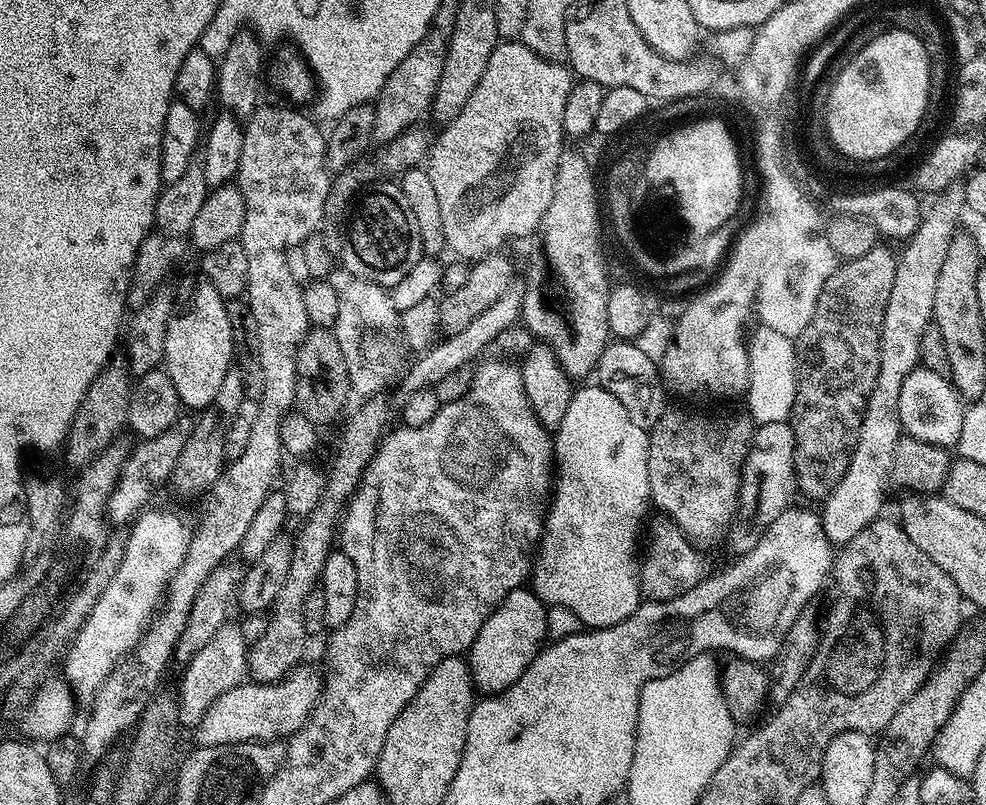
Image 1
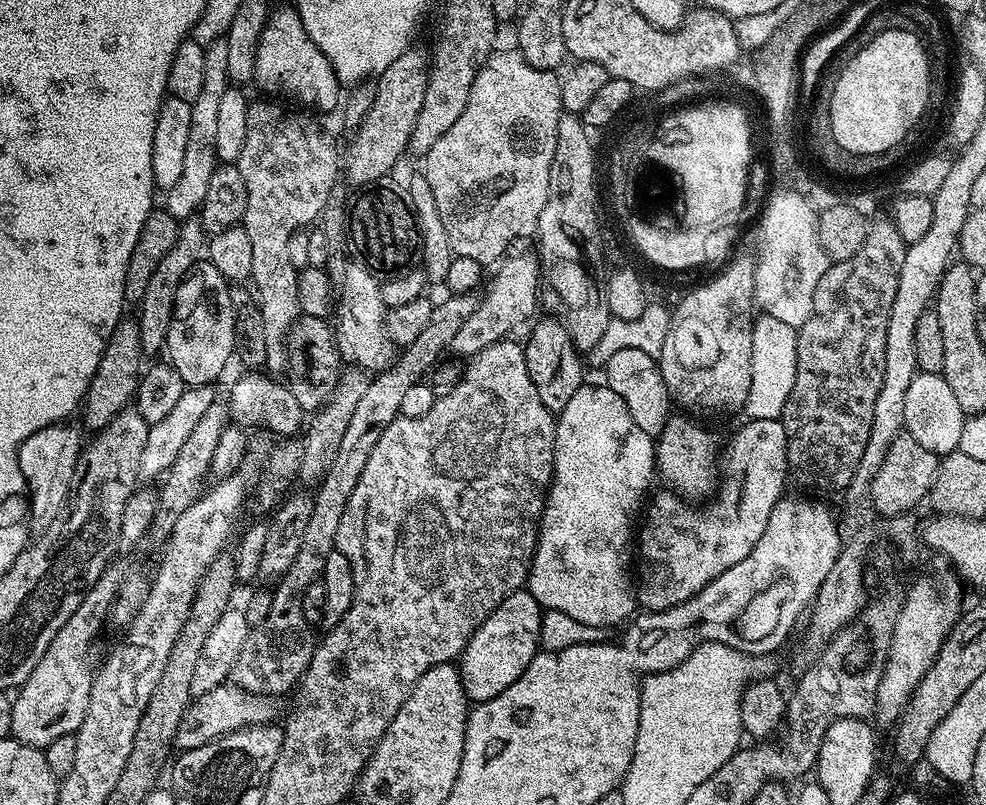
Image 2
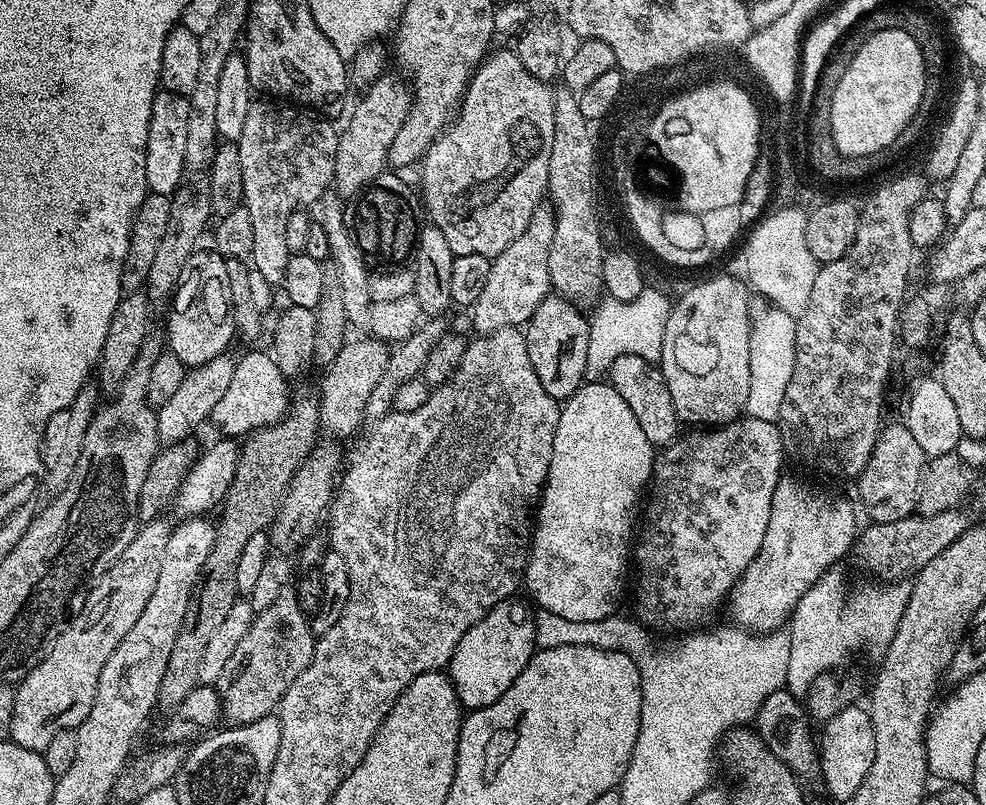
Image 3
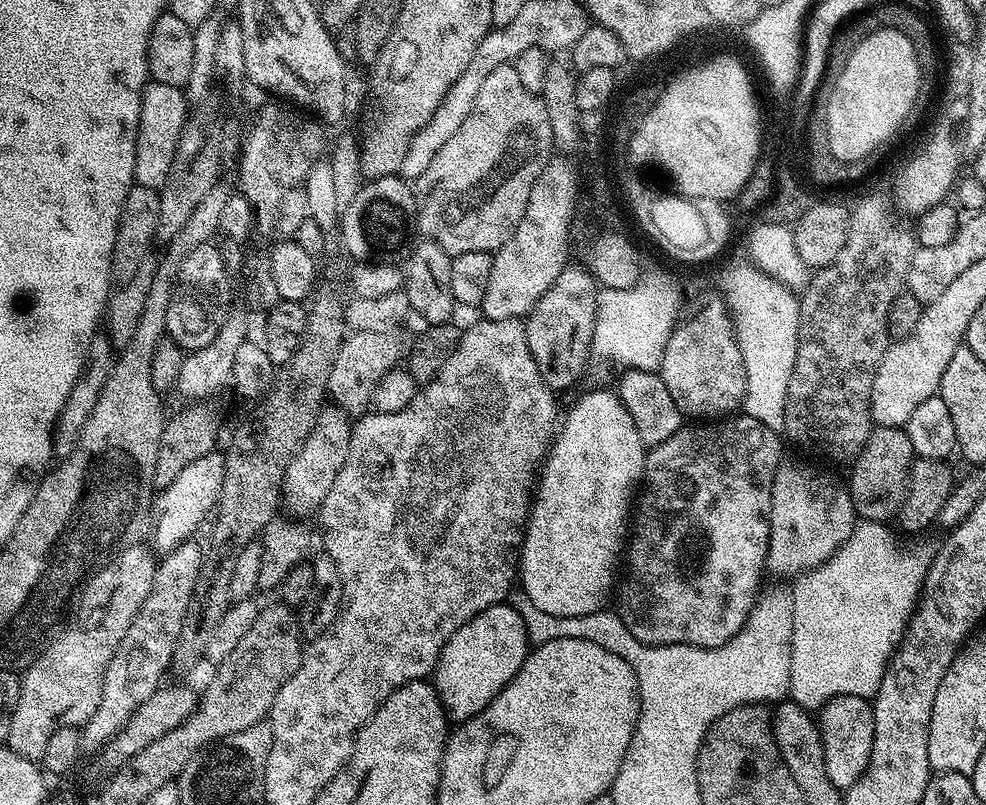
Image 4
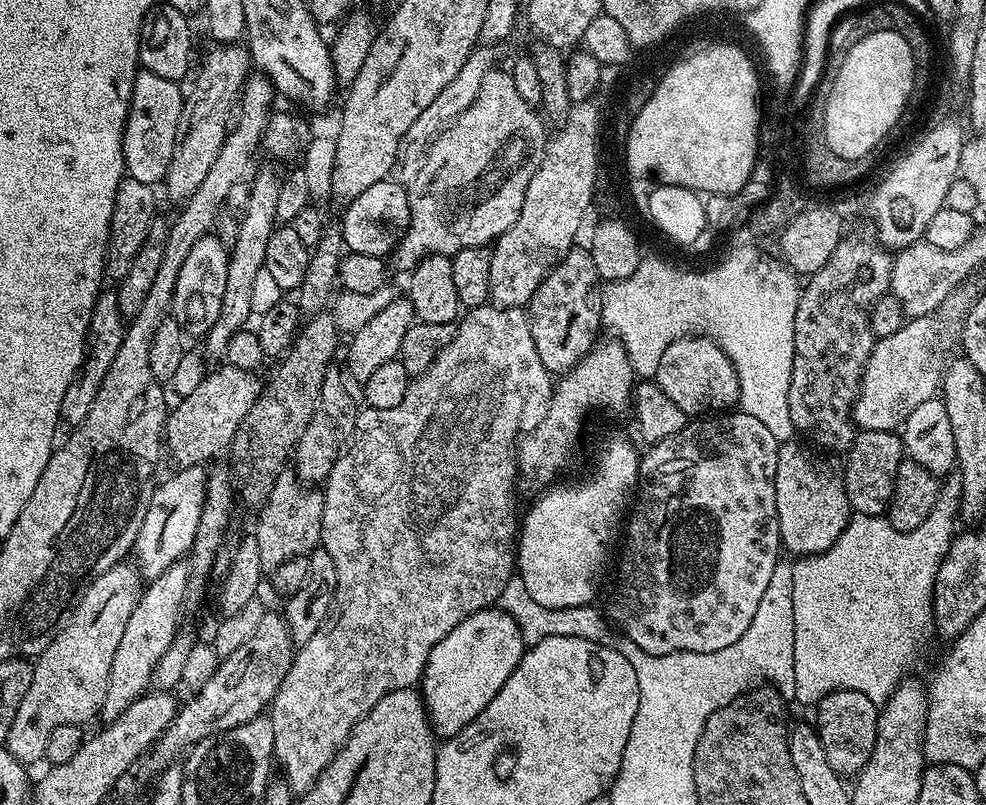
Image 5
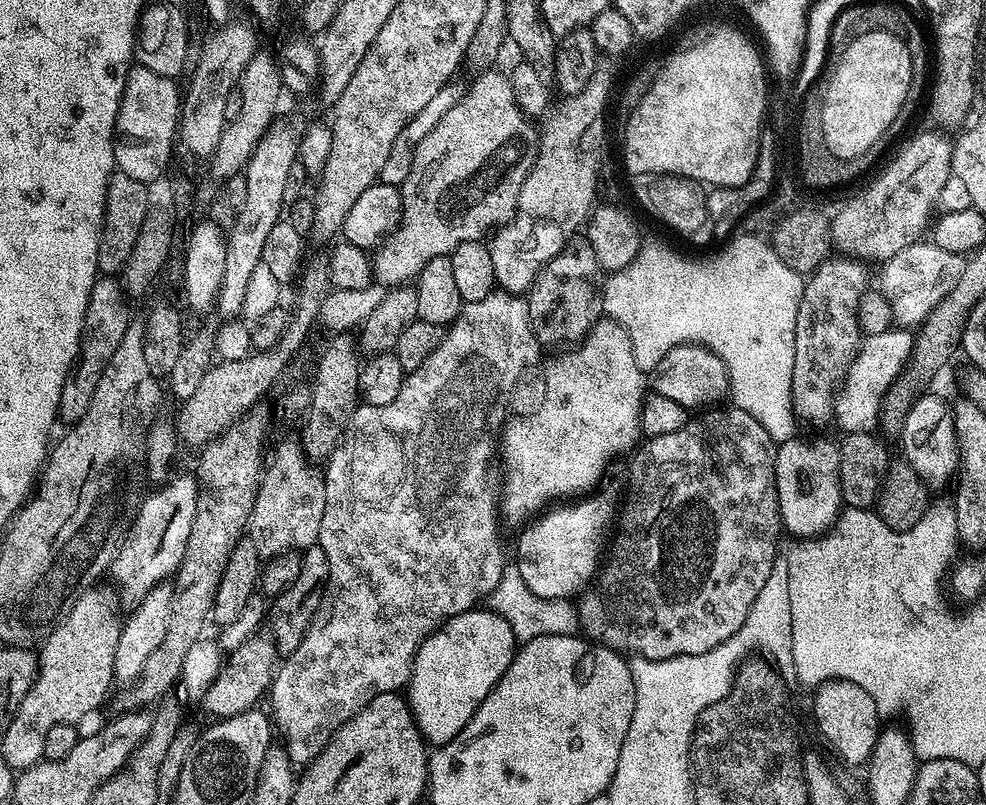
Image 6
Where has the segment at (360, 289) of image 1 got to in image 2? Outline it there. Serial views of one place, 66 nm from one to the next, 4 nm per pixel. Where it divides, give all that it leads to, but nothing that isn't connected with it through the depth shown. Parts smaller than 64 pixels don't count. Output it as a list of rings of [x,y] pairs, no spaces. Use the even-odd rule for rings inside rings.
[[[360,262],[349,263],[345,278],[338,287],[338,303],[334,308],[335,315],[340,315],[340,321],[335,321],[334,327],[343,359],[353,360],[356,363],[353,365],[359,366],[368,374],[385,372],[398,355],[398,345],[388,337],[386,309],[380,285],[381,281],[373,269]]]

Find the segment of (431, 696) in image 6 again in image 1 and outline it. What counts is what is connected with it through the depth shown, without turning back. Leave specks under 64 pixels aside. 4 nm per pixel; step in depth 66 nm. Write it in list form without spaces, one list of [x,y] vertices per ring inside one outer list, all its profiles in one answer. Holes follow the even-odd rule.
[[[521,586],[506,594],[496,611],[490,614],[490,618],[486,618],[482,630],[478,630],[478,638],[474,638],[466,656],[477,693],[496,696],[502,690],[514,686],[518,678],[522,678],[530,662],[534,662],[534,658],[548,640],[547,617],[548,608],[544,601],[538,599],[536,593],[527,587]]]

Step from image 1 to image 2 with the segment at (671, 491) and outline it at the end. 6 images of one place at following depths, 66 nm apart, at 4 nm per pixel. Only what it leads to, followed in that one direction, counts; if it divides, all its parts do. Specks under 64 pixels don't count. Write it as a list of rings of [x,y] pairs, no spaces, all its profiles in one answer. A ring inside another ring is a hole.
[[[669,415],[666,426],[654,440],[656,446],[656,472],[667,487],[689,502],[704,502],[718,488],[718,457],[722,448],[716,445],[716,436],[708,428],[699,428],[688,420]]]

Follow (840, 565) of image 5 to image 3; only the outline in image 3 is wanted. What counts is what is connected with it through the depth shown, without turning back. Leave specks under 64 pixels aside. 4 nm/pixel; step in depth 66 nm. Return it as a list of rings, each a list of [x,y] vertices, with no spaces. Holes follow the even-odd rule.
[[[829,570],[818,583],[810,586],[810,590],[806,590],[806,594],[802,594],[786,624],[786,631],[790,638],[790,666],[786,666],[786,687],[790,695],[797,698],[807,697],[813,678],[823,672],[836,670],[836,667],[843,662],[844,656],[858,651],[859,648],[865,648],[873,658],[884,655],[894,638],[898,622],[906,610],[910,588],[904,582],[872,583],[876,584],[864,584],[853,592],[844,593],[843,574],[840,570]]]

